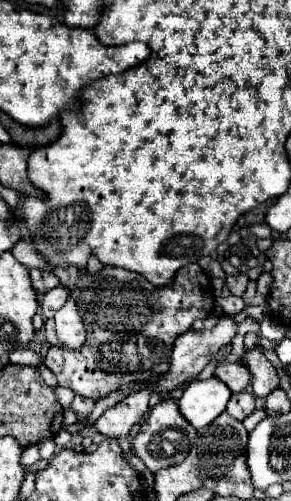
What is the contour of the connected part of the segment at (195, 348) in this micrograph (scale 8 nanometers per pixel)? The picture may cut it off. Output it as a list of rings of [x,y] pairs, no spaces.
[[[222,315],[222,317],[218,319],[216,327],[210,329],[210,331],[208,331],[208,329],[204,329],[204,331],[188,329],[186,333],[182,333],[182,335],[176,339],[176,343],[174,343],[172,361],[170,361],[170,371],[168,371],[168,375],[164,375],[164,377],[158,381],[156,391],[164,393],[164,395],[168,397],[168,393],[170,393],[172,389],[176,389],[176,387],[180,387],[184,381],[196,377],[212,359],[218,357],[218,353],[220,353],[226,345],[232,343],[232,339],[234,339],[234,335],[236,335],[236,329],[238,329],[236,321],[234,321],[230,315]]]

